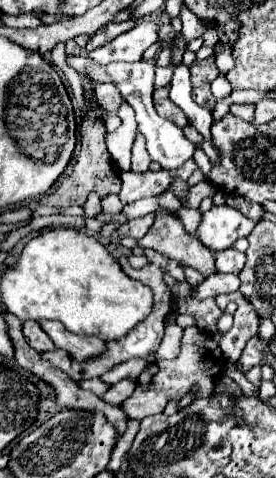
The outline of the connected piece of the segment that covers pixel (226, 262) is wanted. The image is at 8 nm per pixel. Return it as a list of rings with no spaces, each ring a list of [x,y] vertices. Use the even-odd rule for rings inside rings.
[[[233,248],[215,254],[215,266],[217,266],[219,272],[239,274],[243,270],[243,264],[245,264],[245,254],[243,252],[237,252]]]

